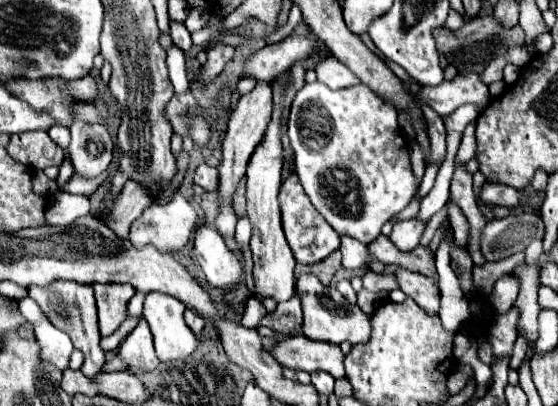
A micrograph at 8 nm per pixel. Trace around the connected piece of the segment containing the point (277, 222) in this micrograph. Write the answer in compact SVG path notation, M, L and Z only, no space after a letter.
M295 62L289 68L289 76L293 78L293 86L283 90L279 84L273 86L273 100L275 100L275 110L273 110L273 120L265 132L263 142L257 146L257 150L253 152L247 168L249 174L245 174L247 178L247 216L251 220L251 252L253 252L253 280L255 280L255 292L253 296L263 302L265 298L273 298L275 302L285 302L289 298L295 296L295 276L293 276L293 268L297 264L297 260L293 260L293 252L285 240L283 234L283 226L281 226L281 210L279 210L279 188L281 188L281 166L283 166L283 158L281 158L281 136L279 136L279 118L289 114L289 106L291 100L295 96L295 92L305 84L303 76L305 76L305 68L303 62Z

